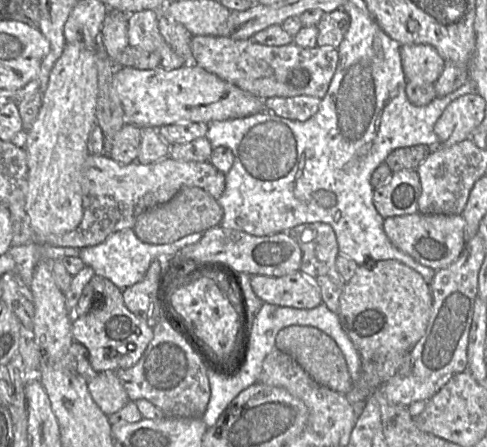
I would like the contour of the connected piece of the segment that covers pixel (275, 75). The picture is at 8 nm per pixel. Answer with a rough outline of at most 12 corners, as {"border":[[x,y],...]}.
{"border":[[193,36],[194,65],[262,99],[322,99],[336,48]]}

